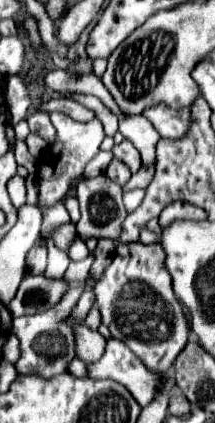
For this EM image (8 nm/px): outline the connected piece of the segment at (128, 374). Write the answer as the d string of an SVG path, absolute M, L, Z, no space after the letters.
M111 337L107 339L105 353L99 361L87 363L87 375L91 379L113 379L123 383L141 407L149 405L163 379L159 373L151 373L125 343Z

